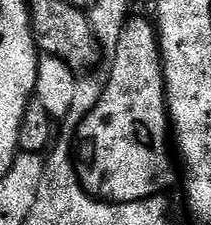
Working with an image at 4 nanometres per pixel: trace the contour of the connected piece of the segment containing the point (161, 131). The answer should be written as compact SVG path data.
M131 16L122 28L122 38L112 50L112 57L114 66L108 69L104 95L80 123L76 134L78 142L73 142L74 165L87 193L100 201L111 201L114 205L147 201L149 197L165 194L165 189L174 181L174 169L170 166L172 126L166 108L166 80L162 74L162 50L158 47L155 22Z

